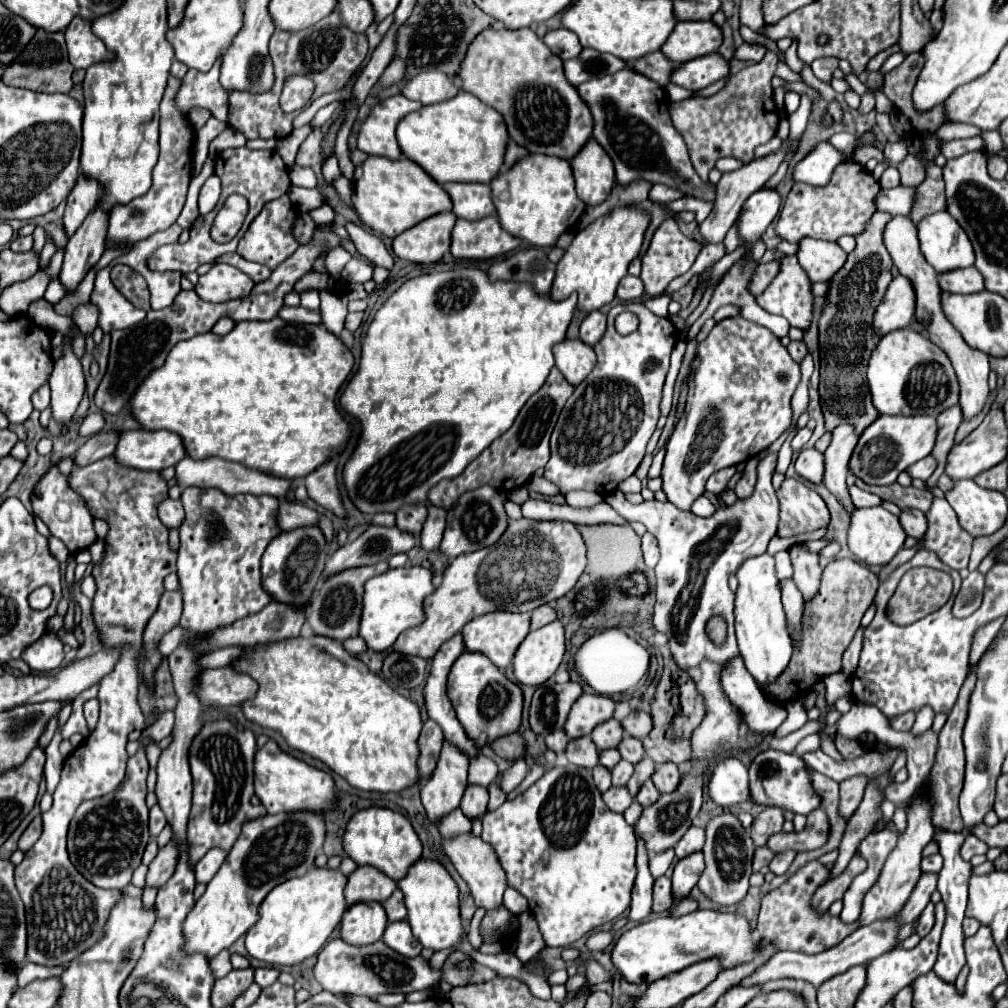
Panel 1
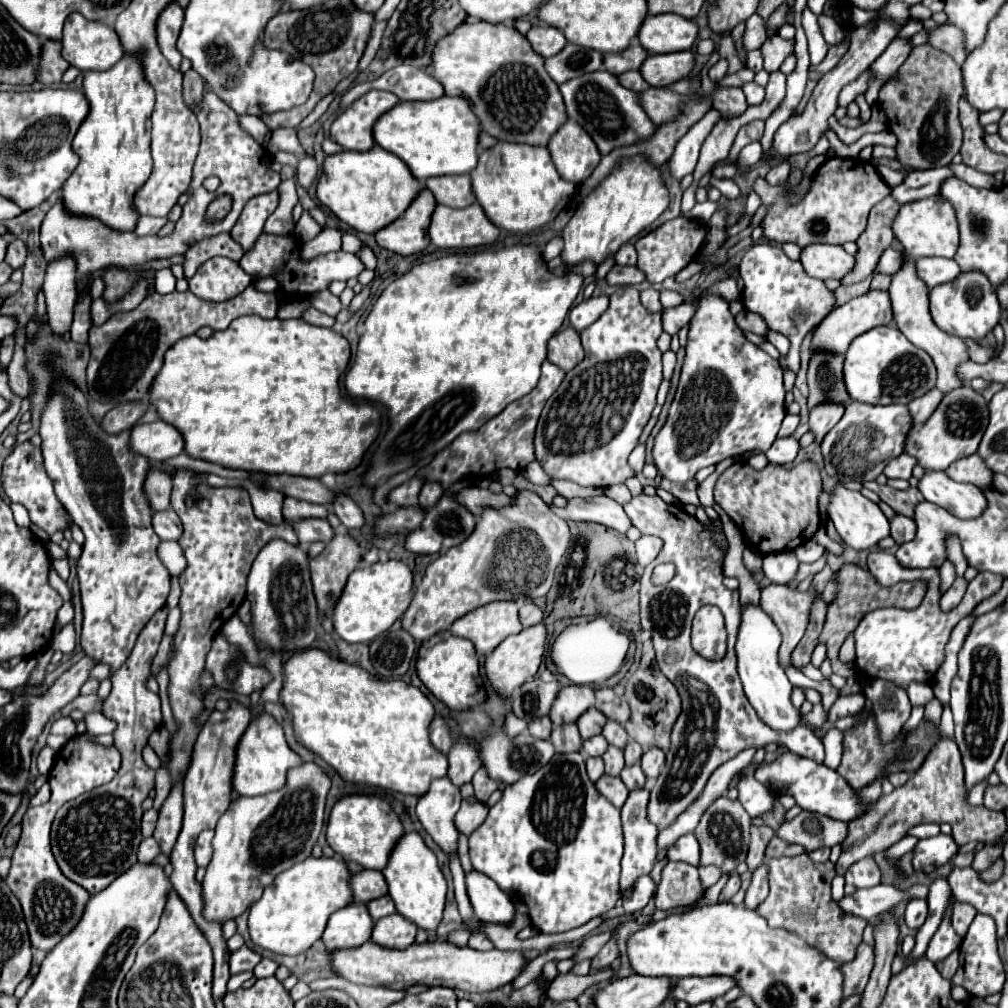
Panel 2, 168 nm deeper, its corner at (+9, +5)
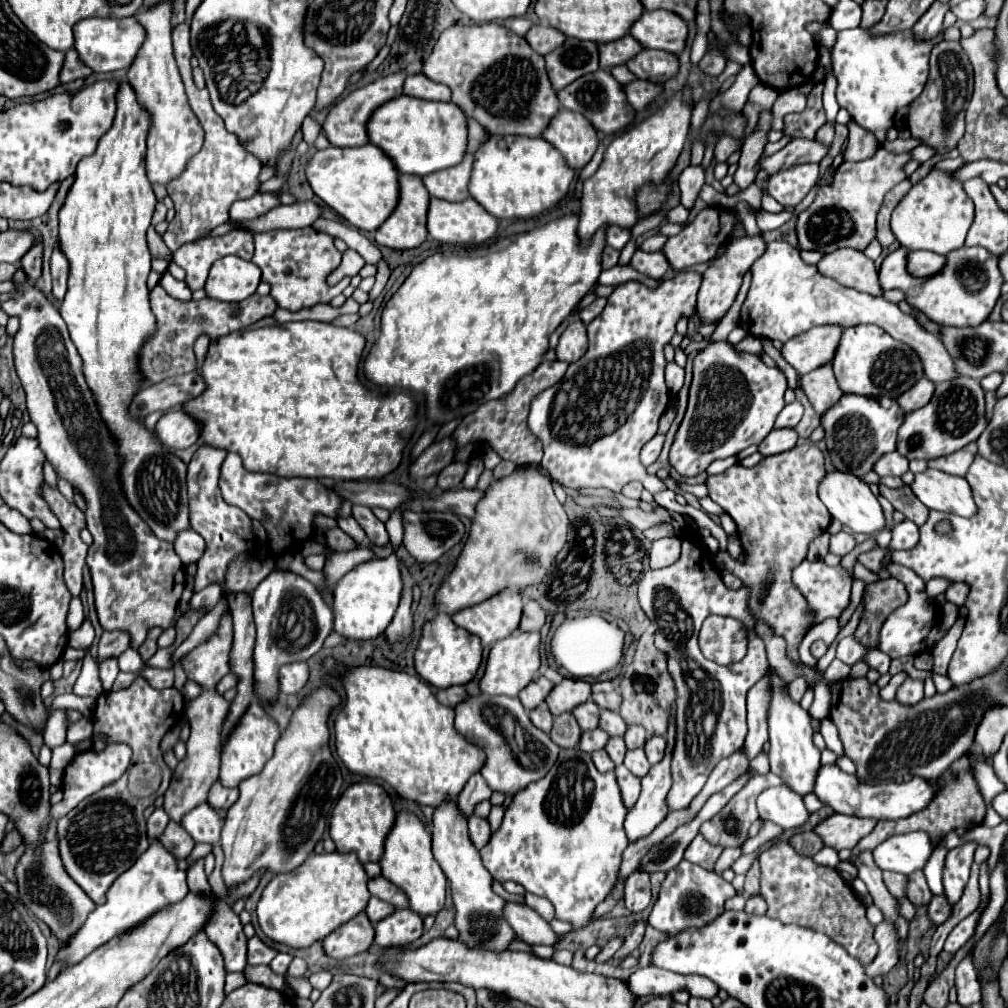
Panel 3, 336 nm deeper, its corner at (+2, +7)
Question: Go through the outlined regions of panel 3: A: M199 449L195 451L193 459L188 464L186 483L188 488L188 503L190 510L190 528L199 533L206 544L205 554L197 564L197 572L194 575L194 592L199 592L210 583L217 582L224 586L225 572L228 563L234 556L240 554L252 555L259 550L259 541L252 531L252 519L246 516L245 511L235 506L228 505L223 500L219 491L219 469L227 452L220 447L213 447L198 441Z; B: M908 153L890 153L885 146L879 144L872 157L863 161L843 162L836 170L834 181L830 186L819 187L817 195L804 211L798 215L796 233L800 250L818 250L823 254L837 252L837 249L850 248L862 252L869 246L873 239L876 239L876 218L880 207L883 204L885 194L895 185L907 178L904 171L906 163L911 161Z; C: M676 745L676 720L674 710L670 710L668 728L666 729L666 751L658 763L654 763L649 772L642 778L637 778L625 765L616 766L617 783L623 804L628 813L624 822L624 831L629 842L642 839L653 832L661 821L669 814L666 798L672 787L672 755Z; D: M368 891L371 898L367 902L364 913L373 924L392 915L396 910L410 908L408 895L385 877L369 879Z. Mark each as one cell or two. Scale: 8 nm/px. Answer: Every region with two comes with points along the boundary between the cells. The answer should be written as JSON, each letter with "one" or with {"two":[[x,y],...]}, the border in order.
{"A":"one","B":"one","C":{"two":[[640,778],[641,787],[639,795],[628,810]]},"D":{"two":[[371,896],[377,896],[385,900],[395,910]]}}

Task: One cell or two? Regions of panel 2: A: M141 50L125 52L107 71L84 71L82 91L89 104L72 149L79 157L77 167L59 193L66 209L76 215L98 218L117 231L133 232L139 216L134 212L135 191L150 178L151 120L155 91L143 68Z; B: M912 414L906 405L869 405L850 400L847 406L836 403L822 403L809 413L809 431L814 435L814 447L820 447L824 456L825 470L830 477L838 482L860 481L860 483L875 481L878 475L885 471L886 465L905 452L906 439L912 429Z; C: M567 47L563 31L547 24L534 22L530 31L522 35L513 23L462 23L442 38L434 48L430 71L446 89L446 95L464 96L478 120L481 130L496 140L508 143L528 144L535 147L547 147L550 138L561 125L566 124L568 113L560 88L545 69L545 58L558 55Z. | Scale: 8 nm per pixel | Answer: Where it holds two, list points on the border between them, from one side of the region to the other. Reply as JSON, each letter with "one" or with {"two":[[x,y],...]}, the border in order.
{"A":"one","B":{"two":[[845,406],[841,417],[817,446]]},"C":{"two":[[524,36],[531,46],[544,58]]}}

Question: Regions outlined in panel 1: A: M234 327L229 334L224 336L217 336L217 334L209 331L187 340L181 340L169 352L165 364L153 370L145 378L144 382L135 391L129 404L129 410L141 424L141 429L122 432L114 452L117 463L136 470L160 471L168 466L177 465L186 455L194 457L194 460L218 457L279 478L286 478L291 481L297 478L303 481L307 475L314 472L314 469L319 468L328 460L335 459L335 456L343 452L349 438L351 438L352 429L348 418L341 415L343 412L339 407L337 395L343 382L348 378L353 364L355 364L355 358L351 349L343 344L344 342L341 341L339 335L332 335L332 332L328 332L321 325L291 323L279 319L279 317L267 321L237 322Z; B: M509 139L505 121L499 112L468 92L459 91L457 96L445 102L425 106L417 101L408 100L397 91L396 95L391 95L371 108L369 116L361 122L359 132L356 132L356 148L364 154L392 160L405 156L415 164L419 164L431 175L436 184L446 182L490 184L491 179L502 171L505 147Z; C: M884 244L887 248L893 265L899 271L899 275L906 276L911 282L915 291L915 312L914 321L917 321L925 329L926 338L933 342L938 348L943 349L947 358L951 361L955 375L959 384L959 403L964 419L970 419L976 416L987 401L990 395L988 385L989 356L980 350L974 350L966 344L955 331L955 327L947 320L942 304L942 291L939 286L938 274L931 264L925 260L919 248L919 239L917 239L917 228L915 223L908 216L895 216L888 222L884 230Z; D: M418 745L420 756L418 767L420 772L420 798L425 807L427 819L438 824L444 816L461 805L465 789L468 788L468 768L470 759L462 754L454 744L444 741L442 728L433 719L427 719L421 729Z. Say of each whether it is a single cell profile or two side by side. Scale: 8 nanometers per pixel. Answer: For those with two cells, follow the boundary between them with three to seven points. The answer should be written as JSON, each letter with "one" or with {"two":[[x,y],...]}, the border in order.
{"A":{"two":[[141,427],[152,430],[168,429],[173,431],[182,440],[188,454]]},"B":{"two":[[422,106],[415,111],[407,113],[395,127],[396,140],[403,155]]},"C":"one","D":{"two":[[444,741],[433,771],[426,780],[421,782]]}}

